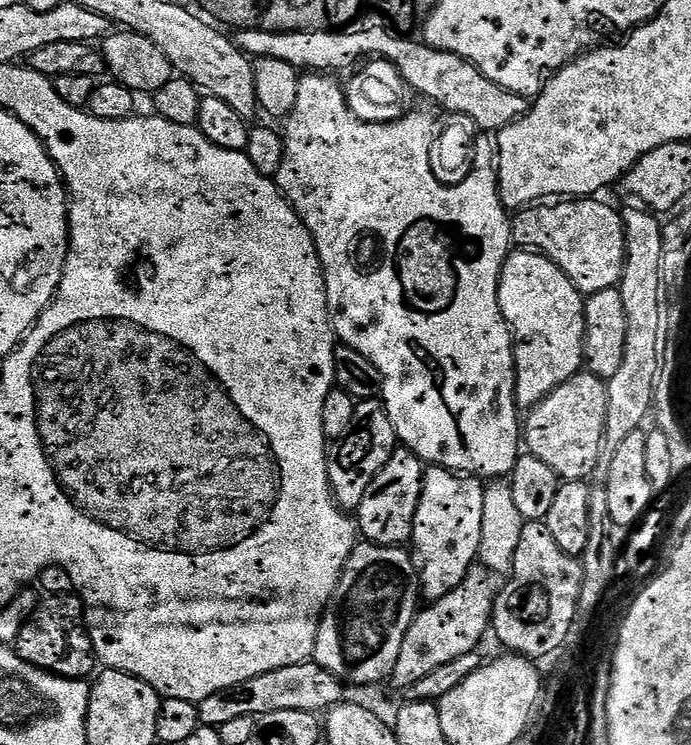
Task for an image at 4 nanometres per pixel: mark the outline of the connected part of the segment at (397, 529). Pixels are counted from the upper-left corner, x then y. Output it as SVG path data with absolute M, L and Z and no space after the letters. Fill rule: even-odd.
M403 446L397 447L390 462L386 462L386 466L378 470L374 482L366 486L366 494L362 494L362 502L356 507L354 513L359 535L367 543L399 548L411 541L414 514L418 514L418 502L422 498L425 471L424 461Z

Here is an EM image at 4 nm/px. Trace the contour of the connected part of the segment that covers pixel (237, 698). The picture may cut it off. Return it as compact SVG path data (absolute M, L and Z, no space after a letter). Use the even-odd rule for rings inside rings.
M309 662L282 666L282 670L274 670L258 678L246 678L246 682L238 682L238 686L218 690L218 694L210 694L210 698L199 700L200 722L203 727L220 729L234 718L258 718L262 714L274 714L274 710L302 710L324 714L335 704L345 703L344 691L344 681L327 672L320 664Z

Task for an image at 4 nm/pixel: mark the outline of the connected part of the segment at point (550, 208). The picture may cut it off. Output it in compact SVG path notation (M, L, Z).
M564 198L559 202L540 202L535 206L521 208L511 217L512 242L517 249L529 252L539 252L554 261L570 278L570 282L585 297L598 294L602 290L617 287L624 273L624 218L619 211L615 212L608 204L603 204L600 198Z

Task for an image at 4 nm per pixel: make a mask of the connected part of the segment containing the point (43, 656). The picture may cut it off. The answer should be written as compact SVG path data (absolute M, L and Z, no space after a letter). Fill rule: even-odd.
M75 595L45 597L22 628L14 647L24 661L68 679L89 679L98 666L93 640L84 622L83 601Z

